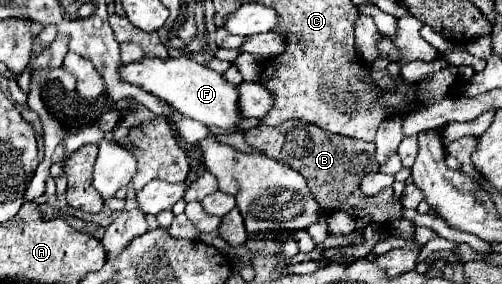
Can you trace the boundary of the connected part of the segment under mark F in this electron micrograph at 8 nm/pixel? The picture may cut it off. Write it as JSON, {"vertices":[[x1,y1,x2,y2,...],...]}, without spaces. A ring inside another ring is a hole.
{"vertices":[[143,56,141,62,121,64,119,78,133,86,143,88,145,92,169,102,181,114,209,126,219,126,227,132,233,132,235,124,241,120,237,108,237,86,229,84,221,74,213,72,205,64,197,64,195,60,181,56,181,58,157,58,157,56]]}

